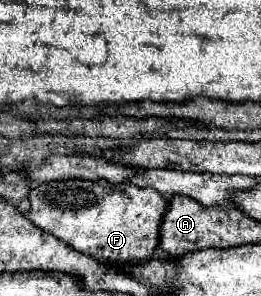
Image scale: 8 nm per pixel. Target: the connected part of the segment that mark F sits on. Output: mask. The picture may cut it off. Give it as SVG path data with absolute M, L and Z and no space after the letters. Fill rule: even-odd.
M68 179L68 181L50 181L38 183L28 193L28 219L42 231L58 237L66 245L74 247L80 253L94 257L100 263L138 263L152 257L158 247L158 229L160 219L168 207L164 195L154 189L142 189L132 183L110 185L108 181L86 181L86 179Z

